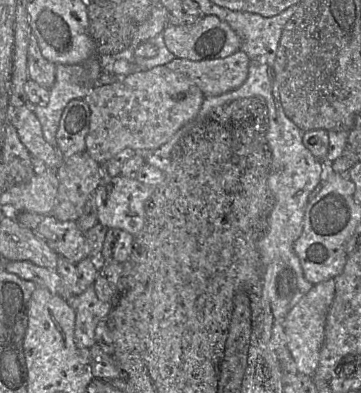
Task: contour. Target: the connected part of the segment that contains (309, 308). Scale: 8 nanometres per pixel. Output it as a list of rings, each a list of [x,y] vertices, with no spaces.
[[[330,279],[314,285],[288,313],[284,329],[287,345],[298,373],[313,376],[318,368],[324,342],[325,321],[335,296],[335,280]]]

